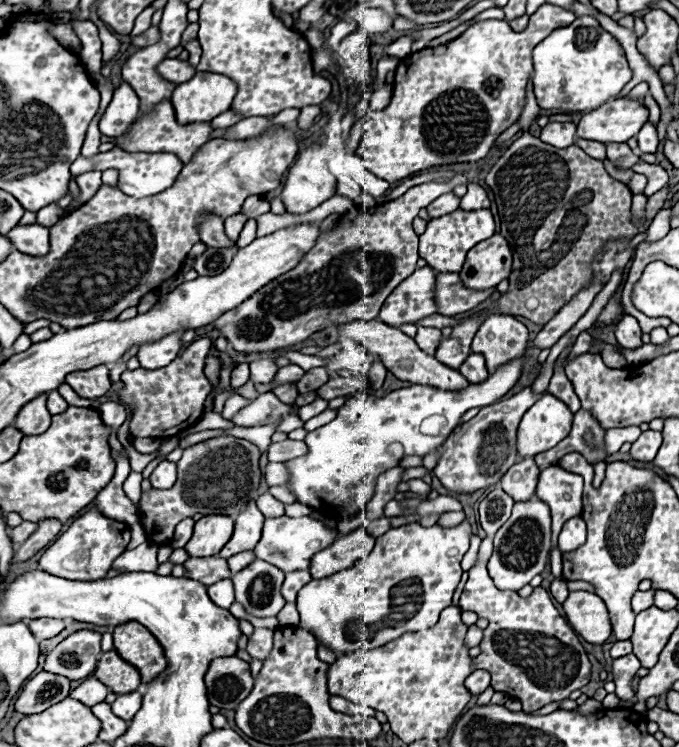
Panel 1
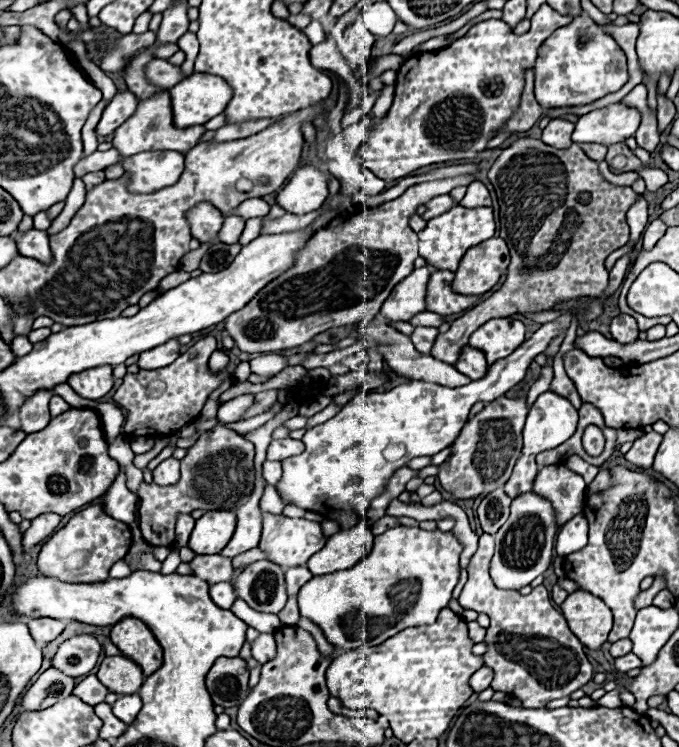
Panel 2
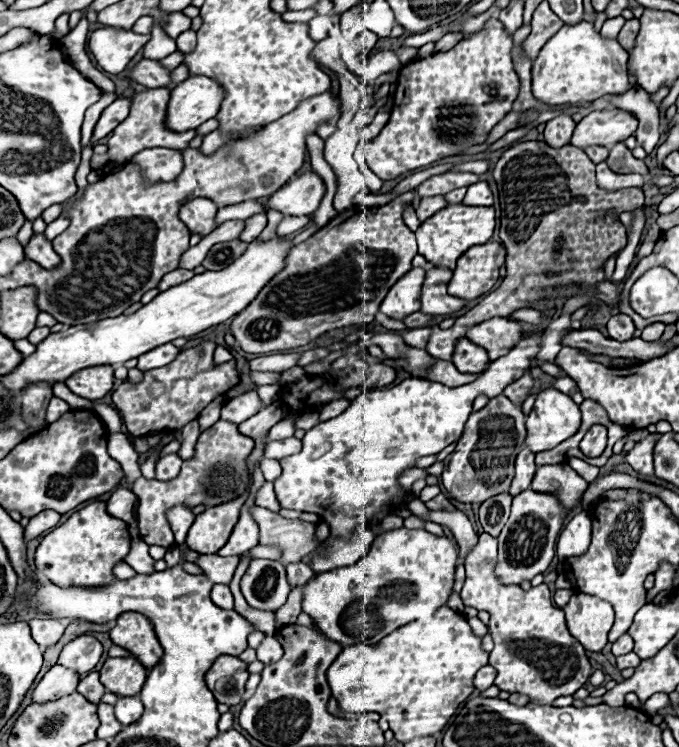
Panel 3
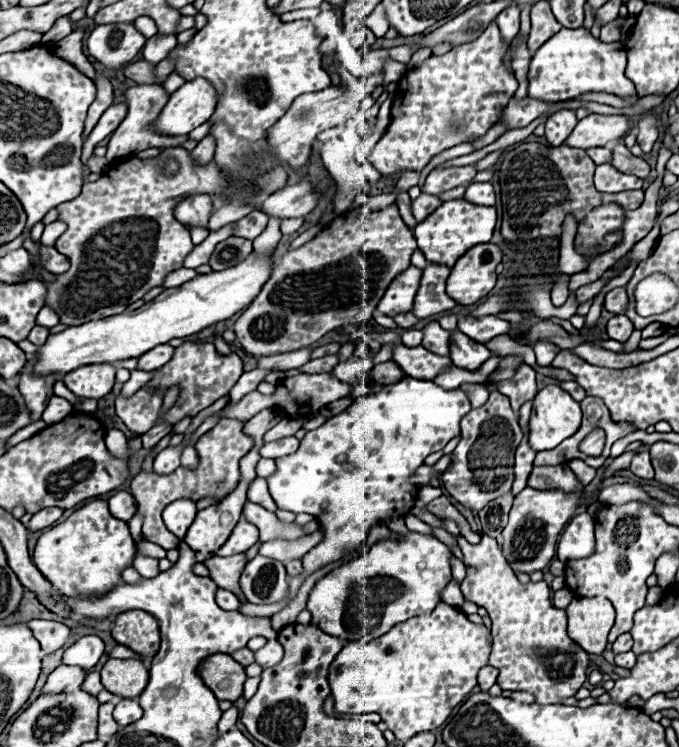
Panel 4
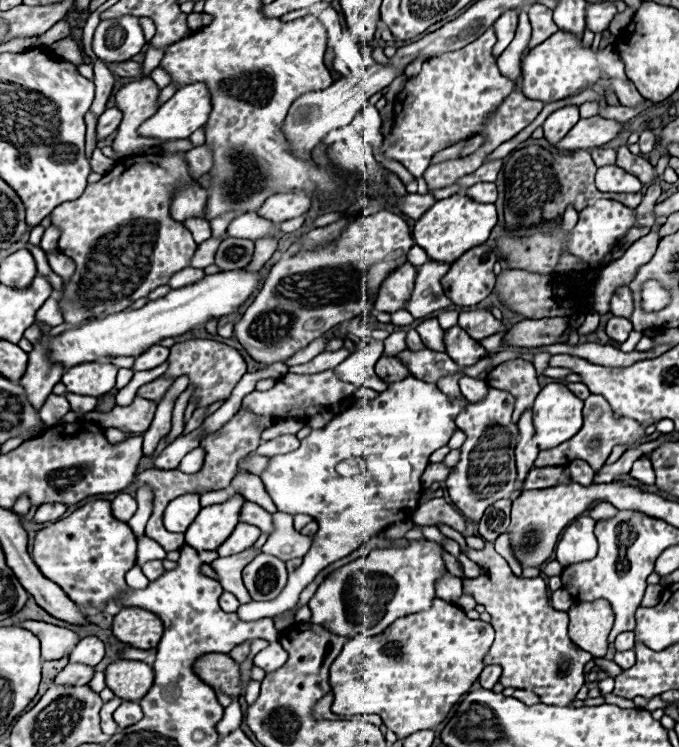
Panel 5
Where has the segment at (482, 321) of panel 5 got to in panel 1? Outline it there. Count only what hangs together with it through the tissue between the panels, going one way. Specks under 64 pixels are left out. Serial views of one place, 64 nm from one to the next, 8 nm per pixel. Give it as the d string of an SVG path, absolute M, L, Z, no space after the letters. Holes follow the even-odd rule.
M508 314L488 316L472 340L472 352L482 352L488 374L496 372L500 364L524 356L528 350L528 330L522 322Z

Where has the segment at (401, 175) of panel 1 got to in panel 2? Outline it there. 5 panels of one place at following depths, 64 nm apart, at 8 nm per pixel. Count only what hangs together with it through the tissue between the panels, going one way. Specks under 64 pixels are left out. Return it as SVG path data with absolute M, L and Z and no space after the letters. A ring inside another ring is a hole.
M542 4L540 10L532 16L532 28L516 36L508 24L502 20L486 20L468 30L466 36L454 40L450 46L434 52L414 54L404 60L396 78L394 102L388 114L382 120L372 118L370 134L360 146L358 154L364 158L364 166L370 168L378 178L392 182L408 176L410 172L430 166L436 162L476 158L486 150L486 144L506 126L520 106L520 96L524 90L524 72L534 66L538 46L560 26L570 24L572 16L558 14L548 4Z

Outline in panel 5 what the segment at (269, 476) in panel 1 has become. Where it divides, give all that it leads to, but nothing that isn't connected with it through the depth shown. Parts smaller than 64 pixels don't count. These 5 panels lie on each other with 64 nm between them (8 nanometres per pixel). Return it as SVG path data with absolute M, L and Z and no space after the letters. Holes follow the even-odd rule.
M252 452L246 460L242 460L240 462L240 468L244 468L244 470L250 470L252 474L260 474L264 468L268 466L268 458L264 458L264 456L258 456L256 452Z

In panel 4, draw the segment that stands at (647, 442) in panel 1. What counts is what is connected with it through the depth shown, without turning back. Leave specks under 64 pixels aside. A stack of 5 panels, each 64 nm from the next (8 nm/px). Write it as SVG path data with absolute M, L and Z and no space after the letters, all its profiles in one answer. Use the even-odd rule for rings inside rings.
M642 444L642 446L638 448L638 452L634 454L634 458L632 458L632 462L630 462L630 470L632 470L636 476L644 478L644 480L652 480L652 478L654 478L654 468L652 468L652 464L650 464L650 446L648 446L648 444Z

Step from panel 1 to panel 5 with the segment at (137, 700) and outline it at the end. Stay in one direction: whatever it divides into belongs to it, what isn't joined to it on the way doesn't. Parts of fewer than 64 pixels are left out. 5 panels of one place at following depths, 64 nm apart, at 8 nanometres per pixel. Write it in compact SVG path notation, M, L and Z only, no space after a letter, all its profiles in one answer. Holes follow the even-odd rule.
M124 700L114 712L114 720L120 728L128 728L130 724L136 724L140 718L142 718L142 710L140 710L138 702Z

